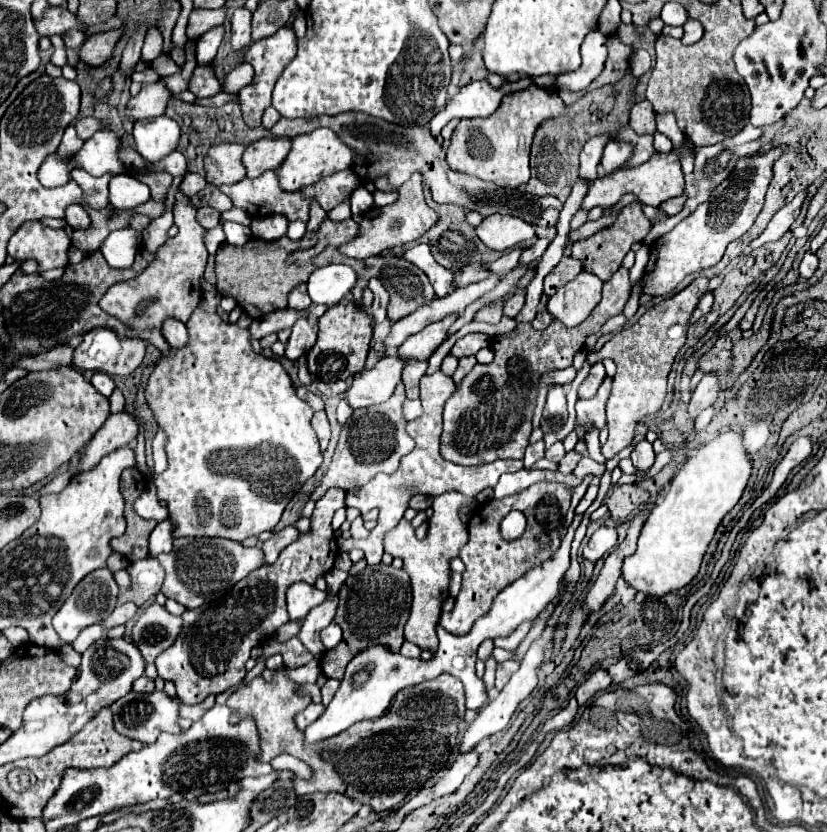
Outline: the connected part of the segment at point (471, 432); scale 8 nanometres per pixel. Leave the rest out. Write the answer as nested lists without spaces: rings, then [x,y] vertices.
[[[621,266],[617,274],[603,284],[601,302],[579,326],[567,328],[553,318],[545,330],[535,330],[529,322],[519,322],[511,334],[495,336],[491,340],[491,350],[495,352],[493,362],[487,366],[475,364],[445,402],[441,456],[461,466],[479,466],[497,458],[523,458],[531,436],[531,416],[537,406],[541,376],[559,368],[569,368],[573,364],[573,354],[585,346],[585,338],[599,332],[611,316],[623,312],[629,294],[629,270]]]

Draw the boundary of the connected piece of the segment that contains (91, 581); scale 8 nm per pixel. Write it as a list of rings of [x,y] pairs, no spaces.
[[[101,568],[95,570],[93,574],[85,576],[73,590],[73,594],[67,598],[67,602],[61,606],[61,610],[53,616],[53,628],[57,630],[57,634],[61,638],[65,638],[65,642],[73,642],[79,632],[91,624],[101,624],[115,608],[117,604],[117,594],[119,594],[119,586],[113,580],[113,574],[109,568]]]

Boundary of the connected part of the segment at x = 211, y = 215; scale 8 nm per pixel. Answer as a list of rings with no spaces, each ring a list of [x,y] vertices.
[[[209,206],[199,208],[199,212],[197,212],[197,220],[199,220],[199,224],[201,224],[203,228],[213,228],[217,226],[219,217],[220,212],[214,208],[209,208]]]

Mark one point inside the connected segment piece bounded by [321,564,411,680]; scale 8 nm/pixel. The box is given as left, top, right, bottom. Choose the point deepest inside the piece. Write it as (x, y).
(378, 599)

